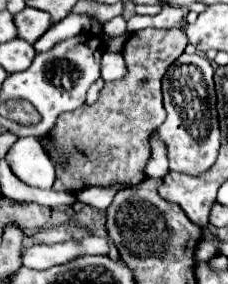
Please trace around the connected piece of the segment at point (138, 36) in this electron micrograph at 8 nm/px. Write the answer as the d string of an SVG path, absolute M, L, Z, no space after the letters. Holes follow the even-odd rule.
M183 20L183 26L177 28L143 28L133 32L123 48L129 70L127 76L117 82L107 82L93 106L83 104L79 110L63 112L57 118L57 126L49 138L55 138L55 146L65 154L63 158L71 158L71 162L79 166L79 174L57 168L53 190L77 192L85 186L135 186L145 178L143 168L151 156L149 134L161 126L167 116L161 98L161 78L189 44L185 24ZM123 174L131 178L123 178Z

